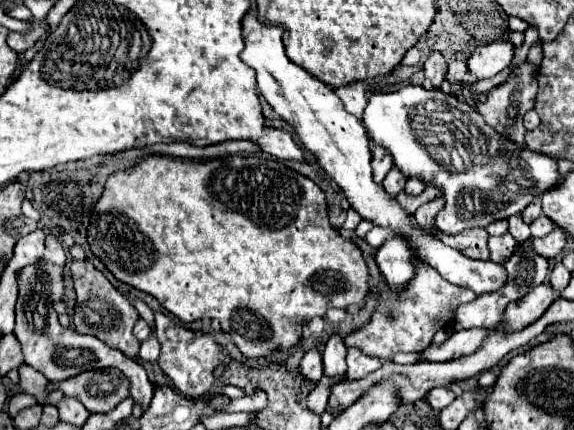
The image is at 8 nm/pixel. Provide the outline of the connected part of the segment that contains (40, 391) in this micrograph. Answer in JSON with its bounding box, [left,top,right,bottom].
[20,365,50,405]

